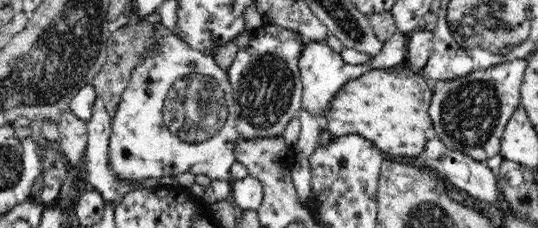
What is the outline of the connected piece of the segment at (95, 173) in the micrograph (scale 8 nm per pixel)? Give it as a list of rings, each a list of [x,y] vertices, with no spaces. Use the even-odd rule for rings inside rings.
[[[99,97],[95,100],[94,106],[92,107],[92,116],[86,123],[86,128],[88,131],[88,144],[82,168],[83,184],[87,188],[99,192],[103,196],[103,200],[105,200],[105,205],[109,204],[111,209],[115,209],[129,192],[141,188],[142,181],[147,179],[121,179],[120,175],[116,175],[116,171],[110,165],[109,142],[112,132],[112,119],[107,113],[103,100]]]

